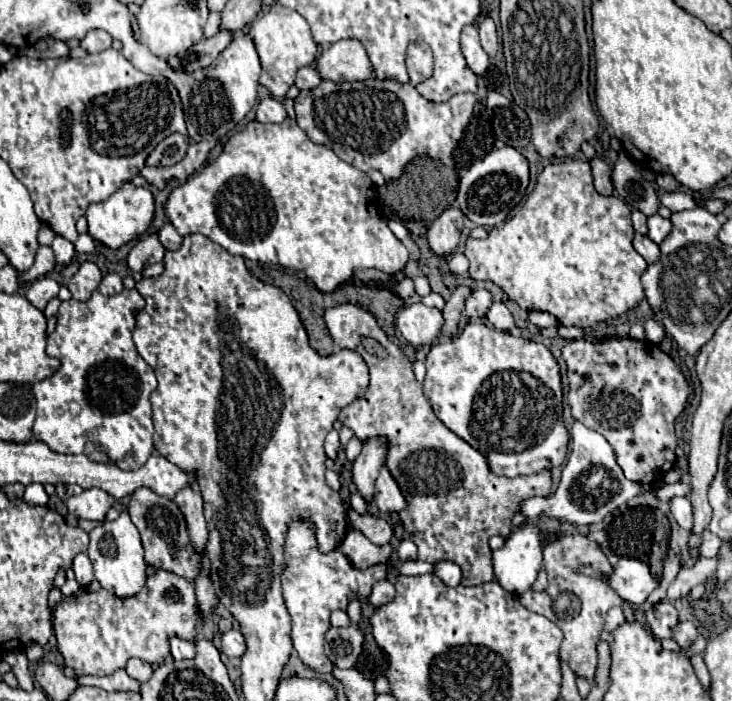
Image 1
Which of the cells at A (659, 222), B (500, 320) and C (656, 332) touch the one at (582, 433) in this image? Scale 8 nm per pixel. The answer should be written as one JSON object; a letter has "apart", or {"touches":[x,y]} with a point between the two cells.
{"A":"apart","B":"apart","C":"apart"}

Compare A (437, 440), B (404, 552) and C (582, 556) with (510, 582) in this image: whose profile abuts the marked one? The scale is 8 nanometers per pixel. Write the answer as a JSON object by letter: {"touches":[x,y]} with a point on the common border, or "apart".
{"A":{"touches":[492,565]},"B":"apart","C":{"touches":[542,555]}}

